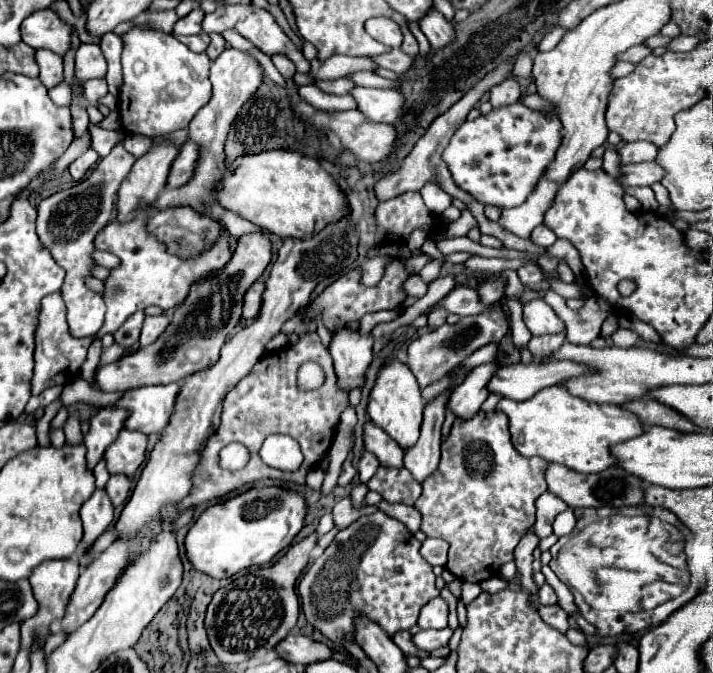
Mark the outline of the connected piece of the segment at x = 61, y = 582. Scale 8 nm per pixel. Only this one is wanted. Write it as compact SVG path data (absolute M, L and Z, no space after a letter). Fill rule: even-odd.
M63 558L63 560L47 560L31 572L29 582L39 602L39 612L21 624L21 648L30 648L33 643L33 634L37 630L47 630L55 620L61 620L65 614L65 606L69 604L69 596L75 590L79 578L79 560L77 558Z

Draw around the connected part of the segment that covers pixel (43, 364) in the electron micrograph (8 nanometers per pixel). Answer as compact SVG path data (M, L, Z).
M59 292L49 294L41 302L41 312L35 330L35 376L33 376L33 396L39 396L45 388L55 384L69 384L87 358L91 338L73 338L69 334L67 318L65 318L65 302Z

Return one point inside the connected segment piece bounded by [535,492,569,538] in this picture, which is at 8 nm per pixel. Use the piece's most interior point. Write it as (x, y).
(548, 506)

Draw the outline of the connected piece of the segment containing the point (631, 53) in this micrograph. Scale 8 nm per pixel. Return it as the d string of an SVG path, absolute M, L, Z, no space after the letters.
M637 44L637 46L629 48L629 50L625 50L623 54L619 54L617 60L625 60L625 62L633 62L633 64L637 64L637 62L641 62L645 56L649 56L649 54L651 54L651 48L643 46L643 44Z

